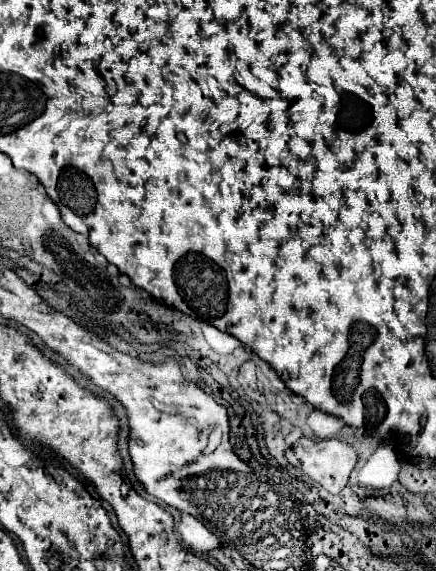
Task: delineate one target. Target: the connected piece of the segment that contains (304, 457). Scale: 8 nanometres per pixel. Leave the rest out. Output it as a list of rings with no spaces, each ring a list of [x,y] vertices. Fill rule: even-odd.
[[[301,437],[297,443],[293,443],[287,453],[285,453],[287,461],[293,465],[293,467],[299,467],[309,479],[321,483],[329,493],[337,495],[345,485],[347,485],[347,479],[349,479],[349,473],[353,471],[355,463],[357,463],[357,451],[339,441],[339,439],[309,439],[309,437]]]

